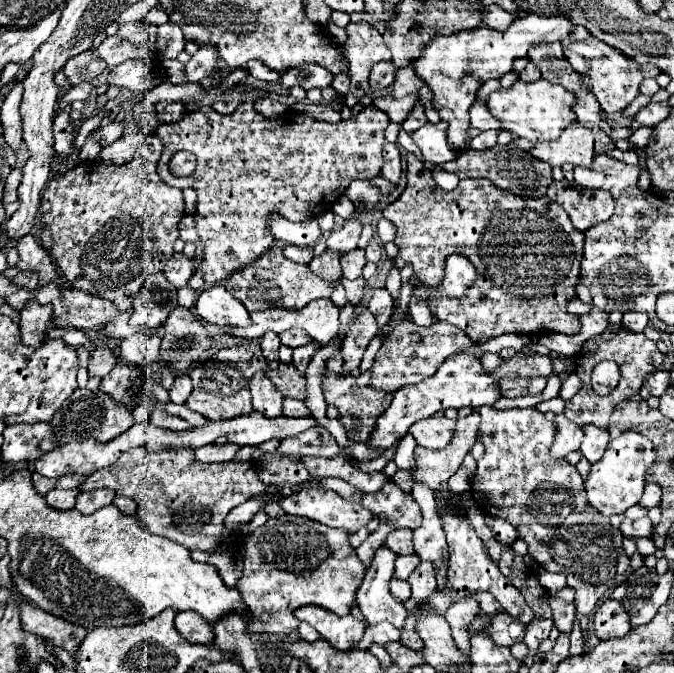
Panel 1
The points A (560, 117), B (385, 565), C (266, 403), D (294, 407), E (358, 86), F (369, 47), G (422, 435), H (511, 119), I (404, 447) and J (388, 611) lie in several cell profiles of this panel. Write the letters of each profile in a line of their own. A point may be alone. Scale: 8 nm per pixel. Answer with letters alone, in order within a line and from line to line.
A H
B J
C
D
E F
G
I

